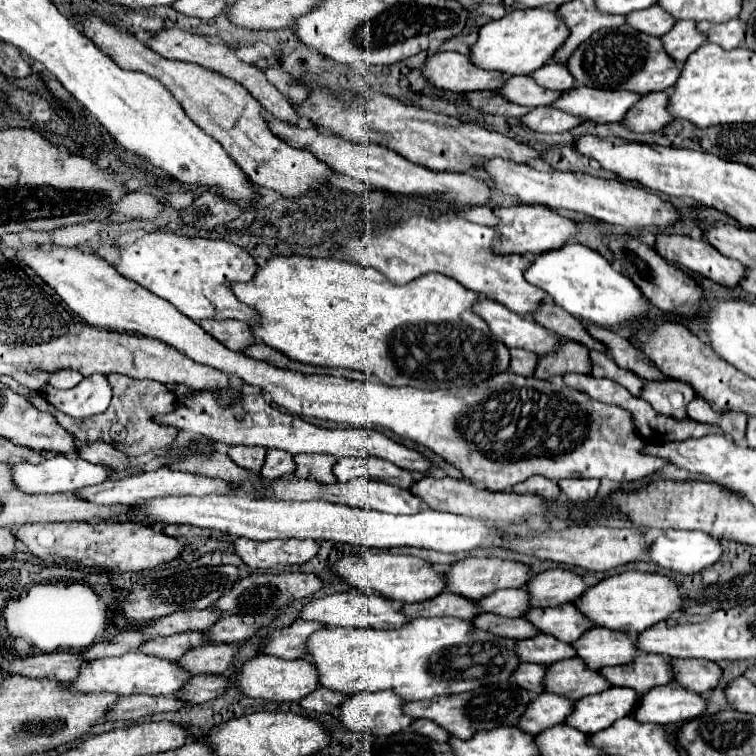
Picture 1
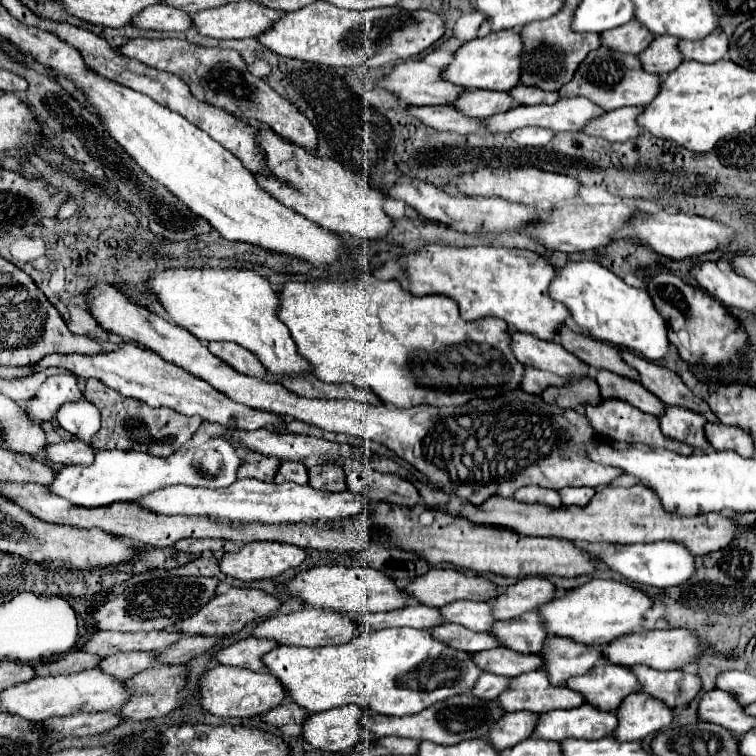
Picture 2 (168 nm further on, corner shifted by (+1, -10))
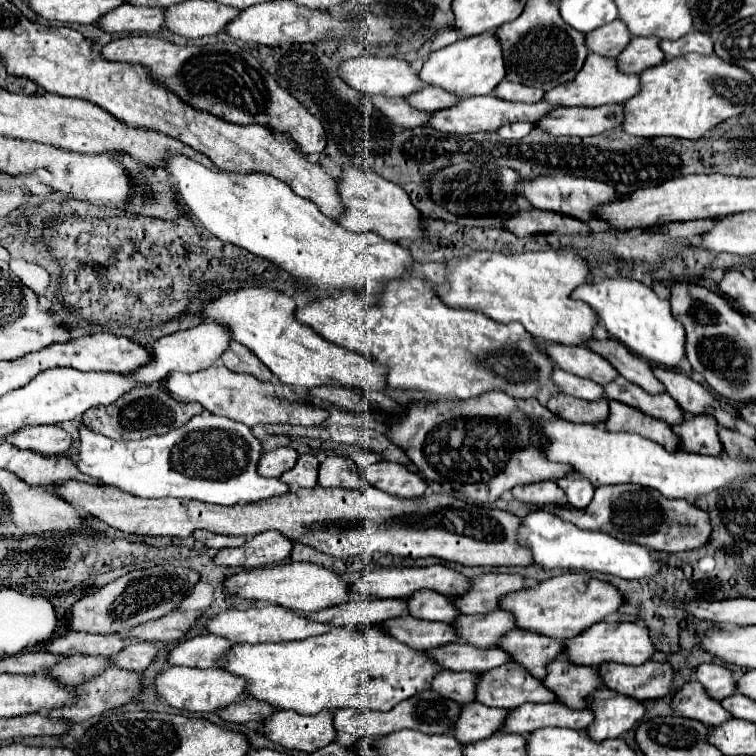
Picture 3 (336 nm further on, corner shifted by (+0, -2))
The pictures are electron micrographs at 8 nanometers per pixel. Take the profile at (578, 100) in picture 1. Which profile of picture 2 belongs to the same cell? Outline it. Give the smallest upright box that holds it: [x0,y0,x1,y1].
[486,96,606,132]

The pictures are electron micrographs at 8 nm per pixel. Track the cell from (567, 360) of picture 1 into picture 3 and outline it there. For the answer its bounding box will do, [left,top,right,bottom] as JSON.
[547,394,609,424]

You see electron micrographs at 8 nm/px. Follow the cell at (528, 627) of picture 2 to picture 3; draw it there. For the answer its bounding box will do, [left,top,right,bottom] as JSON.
[453,610,515,648]

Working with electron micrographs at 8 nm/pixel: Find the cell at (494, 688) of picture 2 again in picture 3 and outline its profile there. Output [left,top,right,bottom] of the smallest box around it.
[431,670,477,704]

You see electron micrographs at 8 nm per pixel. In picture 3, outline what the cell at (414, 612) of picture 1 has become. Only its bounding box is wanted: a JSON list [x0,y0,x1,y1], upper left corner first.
[305,598,407,626]

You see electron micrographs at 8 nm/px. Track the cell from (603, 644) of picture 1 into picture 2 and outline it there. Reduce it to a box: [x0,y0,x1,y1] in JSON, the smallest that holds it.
[542,636,604,686]

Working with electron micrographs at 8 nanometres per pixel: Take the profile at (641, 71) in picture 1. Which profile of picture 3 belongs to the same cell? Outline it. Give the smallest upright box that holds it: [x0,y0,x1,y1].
[545,54,639,106]

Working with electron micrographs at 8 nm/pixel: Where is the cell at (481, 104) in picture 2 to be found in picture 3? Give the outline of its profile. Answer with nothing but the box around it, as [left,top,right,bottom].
[407,86,459,110]

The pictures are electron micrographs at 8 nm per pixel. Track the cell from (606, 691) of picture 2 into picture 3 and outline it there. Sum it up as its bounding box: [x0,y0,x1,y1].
[541,658,601,710]

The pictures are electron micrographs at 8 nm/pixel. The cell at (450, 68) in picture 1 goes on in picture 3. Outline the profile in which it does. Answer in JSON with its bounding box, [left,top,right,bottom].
[339,56,425,96]

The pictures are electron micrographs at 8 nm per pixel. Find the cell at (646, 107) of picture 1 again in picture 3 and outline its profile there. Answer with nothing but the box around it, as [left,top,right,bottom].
[535,104,623,136]

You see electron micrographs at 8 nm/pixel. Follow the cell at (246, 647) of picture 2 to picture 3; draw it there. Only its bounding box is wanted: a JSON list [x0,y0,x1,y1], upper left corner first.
[167,634,231,668]

